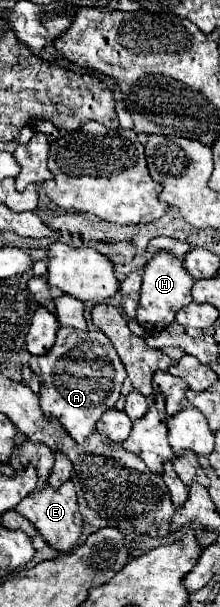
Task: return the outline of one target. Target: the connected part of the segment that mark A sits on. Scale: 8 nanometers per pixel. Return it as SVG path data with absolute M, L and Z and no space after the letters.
M59 327L57 337L55 337L55 345L49 349L49 353L41 355L41 357L31 357L29 367L33 369L33 373L39 377L41 381L41 391L39 391L39 399L41 399L41 411L45 417L49 419L57 419L59 425L77 441L83 443L87 439L89 433L93 433L99 417L113 409L119 393L121 393L121 385L123 379L127 377L125 367L115 351L115 347L111 345L111 341L101 333L101 331L73 331L73 327Z

